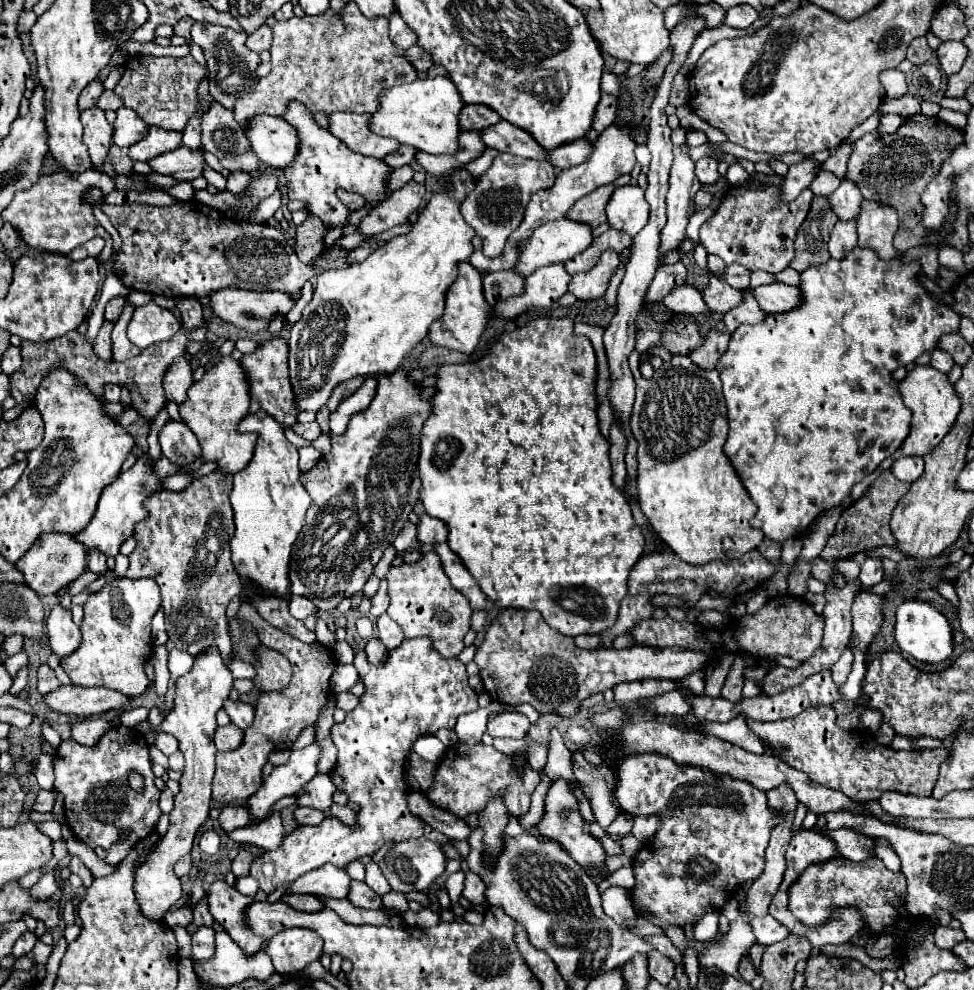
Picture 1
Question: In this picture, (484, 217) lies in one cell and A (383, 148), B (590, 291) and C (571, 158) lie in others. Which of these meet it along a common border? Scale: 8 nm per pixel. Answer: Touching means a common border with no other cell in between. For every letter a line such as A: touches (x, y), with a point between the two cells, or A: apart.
A: apart
B: apart
C: touches (552, 164)

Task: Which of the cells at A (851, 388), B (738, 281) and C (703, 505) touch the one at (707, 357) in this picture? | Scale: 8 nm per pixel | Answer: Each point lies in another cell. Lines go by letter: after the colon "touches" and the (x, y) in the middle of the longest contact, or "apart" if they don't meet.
A: touches (724, 352)
B: apart
C: touches (699, 366)

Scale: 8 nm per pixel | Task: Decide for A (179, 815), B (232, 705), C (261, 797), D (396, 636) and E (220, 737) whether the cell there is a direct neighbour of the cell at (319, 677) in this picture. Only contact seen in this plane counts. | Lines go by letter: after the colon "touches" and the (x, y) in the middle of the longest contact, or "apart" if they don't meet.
A: touches (212, 778)
B: touches (252, 720)
C: touches (255, 792)
D: apart
E: touches (235, 747)

